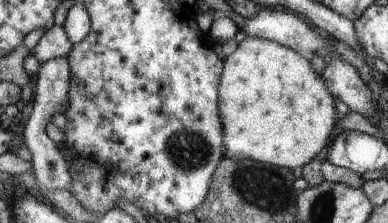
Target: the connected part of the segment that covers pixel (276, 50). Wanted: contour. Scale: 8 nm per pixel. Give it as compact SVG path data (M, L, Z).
M243 37L237 49L225 58L225 70L219 87L225 157L233 160L249 158L288 170L312 162L330 142L329 137L341 117L336 107L339 100L329 92L321 73L313 68L307 56L301 56L287 46L266 39Z

